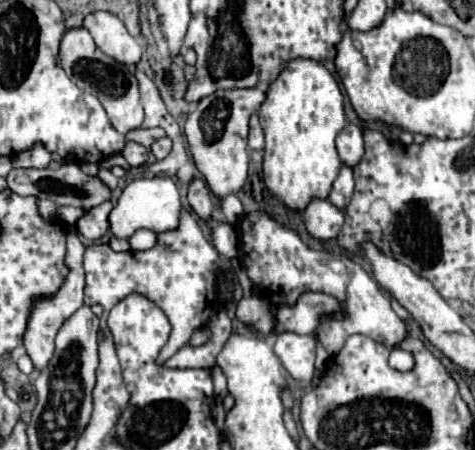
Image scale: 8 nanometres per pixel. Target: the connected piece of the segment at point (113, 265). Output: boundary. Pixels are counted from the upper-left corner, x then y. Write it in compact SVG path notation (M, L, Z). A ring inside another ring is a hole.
M183 210L181 214L181 226L171 232L163 232L157 236L157 244L151 250L143 252L113 252L109 244L93 244L85 252L85 304L101 304L103 312L109 312L121 298L125 298L131 292L139 292L147 296L149 300L157 302L157 306L167 314L173 330L169 336L167 346L161 350L159 364L163 364L171 354L175 354L181 346L189 342L195 330L205 326L211 314L215 312L217 302L217 250L205 236L199 216L191 210Z

